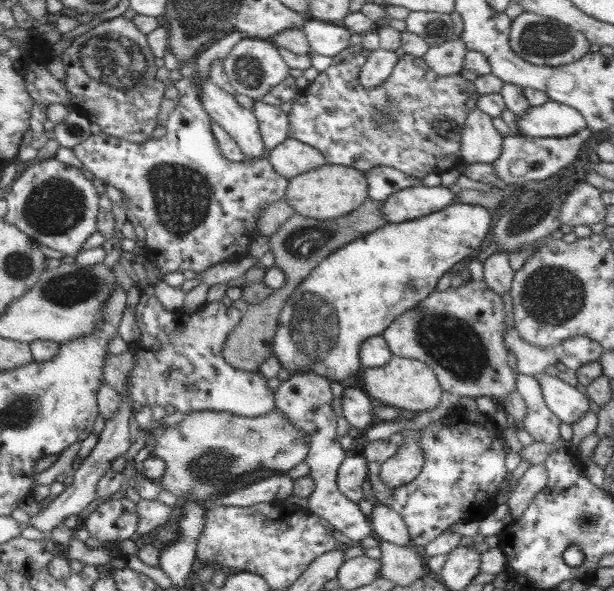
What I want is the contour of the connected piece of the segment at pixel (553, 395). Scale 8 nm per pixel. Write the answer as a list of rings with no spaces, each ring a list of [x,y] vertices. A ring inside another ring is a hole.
[[[545,372],[534,377],[540,383],[545,404],[561,422],[571,425],[589,411],[590,398],[577,388]]]

